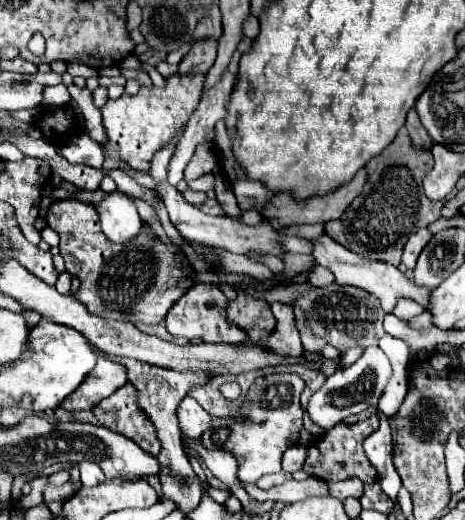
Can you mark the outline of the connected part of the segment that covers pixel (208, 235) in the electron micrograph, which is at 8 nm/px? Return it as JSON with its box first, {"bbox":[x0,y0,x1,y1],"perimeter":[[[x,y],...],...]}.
{"bbox":[121,162,290,257],"perimeter":[[[121,162],[121,170],[126,173],[128,176],[137,181],[138,184],[144,186],[148,189],[151,189],[151,184],[157,184],[156,190],[160,191],[160,197],[168,209],[168,215],[170,215],[170,221],[172,225],[178,229],[178,233],[186,239],[186,241],[196,241],[196,243],[208,243],[210,247],[220,247],[220,249],[226,249],[230,253],[250,253],[250,251],[258,251],[258,253],[274,253],[278,257],[284,255],[284,251],[276,245],[276,239],[280,235],[290,235],[290,231],[274,231],[274,227],[270,223],[260,223],[260,225],[244,225],[244,223],[236,223],[228,217],[210,217],[206,213],[202,213],[198,207],[190,205],[184,195],[172,187],[170,183],[158,183],[150,177],[148,173],[137,172],[130,169],[124,162]]]}

